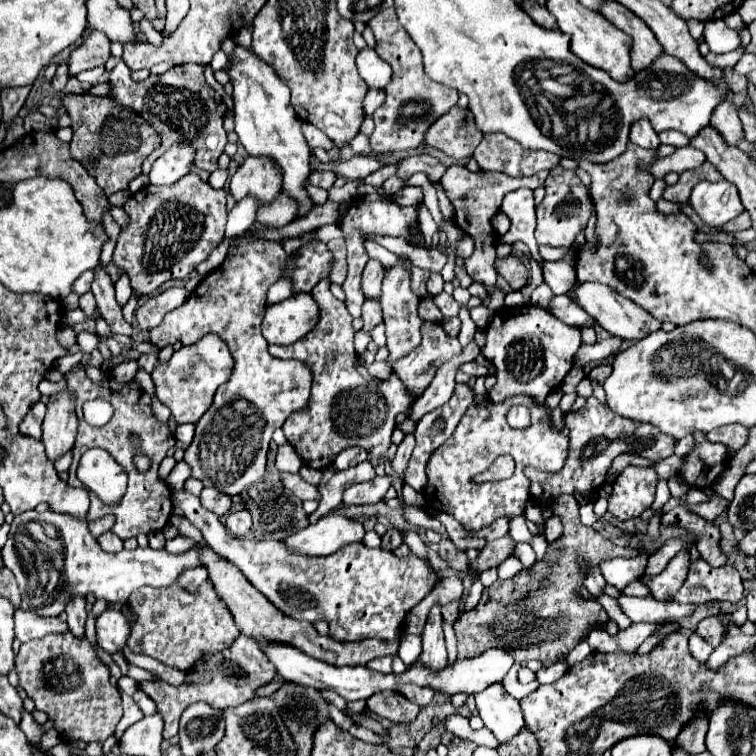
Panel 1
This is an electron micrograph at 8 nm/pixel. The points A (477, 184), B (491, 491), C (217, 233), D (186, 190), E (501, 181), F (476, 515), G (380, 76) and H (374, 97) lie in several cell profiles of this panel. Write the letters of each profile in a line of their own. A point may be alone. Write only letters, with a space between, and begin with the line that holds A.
A E
B F
C D
G
H

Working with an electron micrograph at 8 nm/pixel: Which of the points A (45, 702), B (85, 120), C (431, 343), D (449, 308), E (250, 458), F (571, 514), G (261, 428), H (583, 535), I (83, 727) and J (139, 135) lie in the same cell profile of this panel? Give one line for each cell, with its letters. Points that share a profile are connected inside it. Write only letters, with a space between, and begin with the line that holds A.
A I
B J
C
D
E G
F H

